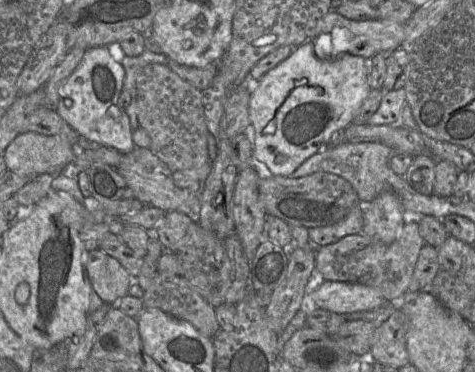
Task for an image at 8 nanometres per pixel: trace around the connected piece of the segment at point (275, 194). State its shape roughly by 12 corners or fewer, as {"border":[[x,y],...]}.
{"border":[[326,172],[261,178],[267,214],[307,229],[335,224],[360,203]]}

